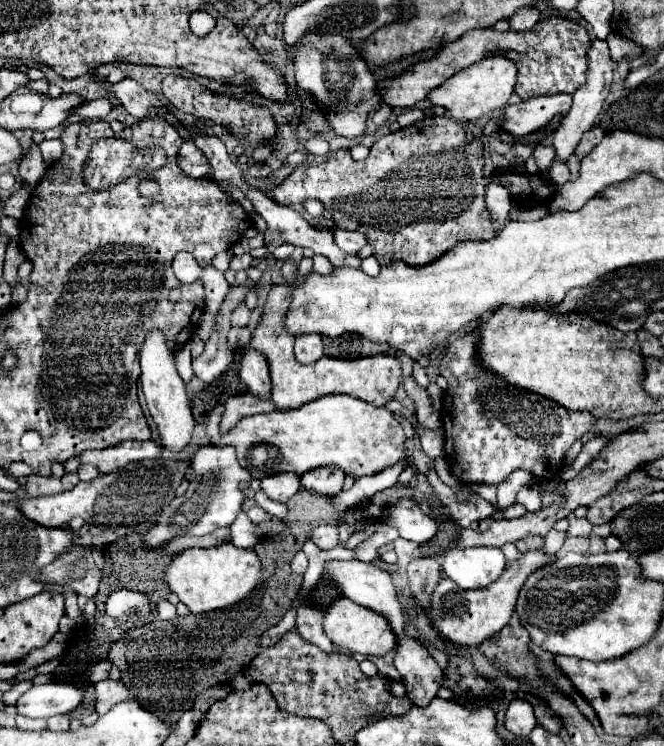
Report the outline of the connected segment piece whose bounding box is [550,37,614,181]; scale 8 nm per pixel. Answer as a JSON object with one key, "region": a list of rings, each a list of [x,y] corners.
{"region":[[[594,37],[594,39],[590,41],[590,47],[588,47],[588,51],[586,51],[586,57],[588,57],[588,79],[586,79],[586,83],[573,94],[572,109],[570,109],[570,113],[563,118],[556,133],[554,133],[556,161],[554,161],[554,165],[550,167],[550,179],[554,179],[554,181],[568,179],[566,159],[572,155],[572,149],[576,149],[576,141],[580,141],[582,133],[586,133],[586,131],[594,125],[594,121],[596,121],[596,117],[598,117],[598,113],[600,113],[600,109],[602,109],[608,93],[610,93],[610,83],[612,83],[612,73],[614,73],[614,61],[612,61],[612,57],[610,57],[608,43]]]}

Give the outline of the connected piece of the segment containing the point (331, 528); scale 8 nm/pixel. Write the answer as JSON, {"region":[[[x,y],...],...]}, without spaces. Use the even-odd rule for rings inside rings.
{"region":[[[322,525],[310,531],[310,541],[314,541],[320,549],[332,549],[338,545],[338,527],[336,525]]]}

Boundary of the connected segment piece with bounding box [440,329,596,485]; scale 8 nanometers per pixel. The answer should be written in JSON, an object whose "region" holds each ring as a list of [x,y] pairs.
{"region":[[[468,329],[462,337],[448,345],[440,361],[440,375],[448,381],[448,389],[444,391],[442,399],[442,423],[446,439],[444,459],[448,461],[450,471],[458,481],[464,481],[466,485],[498,485],[516,469],[526,469],[532,477],[540,481],[546,477],[552,479],[560,475],[564,453],[576,439],[580,439],[592,429],[596,419],[586,411],[568,411],[548,397],[518,389],[502,377],[498,377],[496,373],[492,373],[490,369],[484,369],[476,357],[480,341],[478,335],[478,329]]]}

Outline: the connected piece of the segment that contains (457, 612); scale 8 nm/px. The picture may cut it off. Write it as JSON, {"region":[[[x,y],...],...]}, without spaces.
{"region":[[[542,549],[526,551],[518,561],[508,563],[504,573],[498,577],[498,581],[494,581],[494,585],[488,585],[486,589],[464,591],[458,589],[458,585],[454,585],[452,581],[442,579],[432,595],[430,613],[434,617],[434,629],[458,645],[480,645],[484,639],[498,633],[510,621],[522,585],[534,571],[544,567],[548,561],[550,555]]]}

